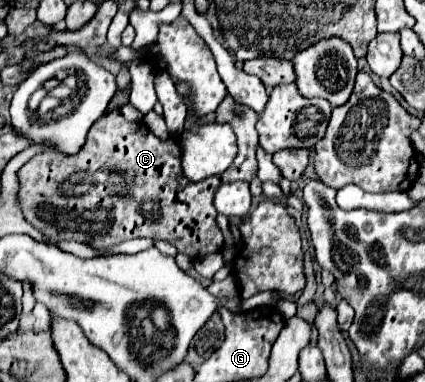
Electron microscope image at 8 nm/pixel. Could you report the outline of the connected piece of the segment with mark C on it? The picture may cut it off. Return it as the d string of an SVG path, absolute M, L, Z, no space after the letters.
M230 95L222 99L216 111L218 123L234 125L237 137L238 152L234 163L220 175L202 179L198 183L188 181L182 175L182 139L180 135L170 135L168 139L158 139L144 121L126 121L120 111L110 111L102 119L94 123L90 135L86 139L86 147L78 151L78 155L62 155L62 151L42 151L32 157L18 171L18 205L24 213L24 219L36 227L42 235L52 241L80 241L90 245L92 249L104 251L114 245L120 245L134 237L150 237L172 243L180 253L198 259L210 253L218 253L224 245L222 231L216 223L216 207L214 207L214 191L228 181L252 181L256 177L256 148L258 132L256 123L259 115L250 107L242 107L234 103Z

